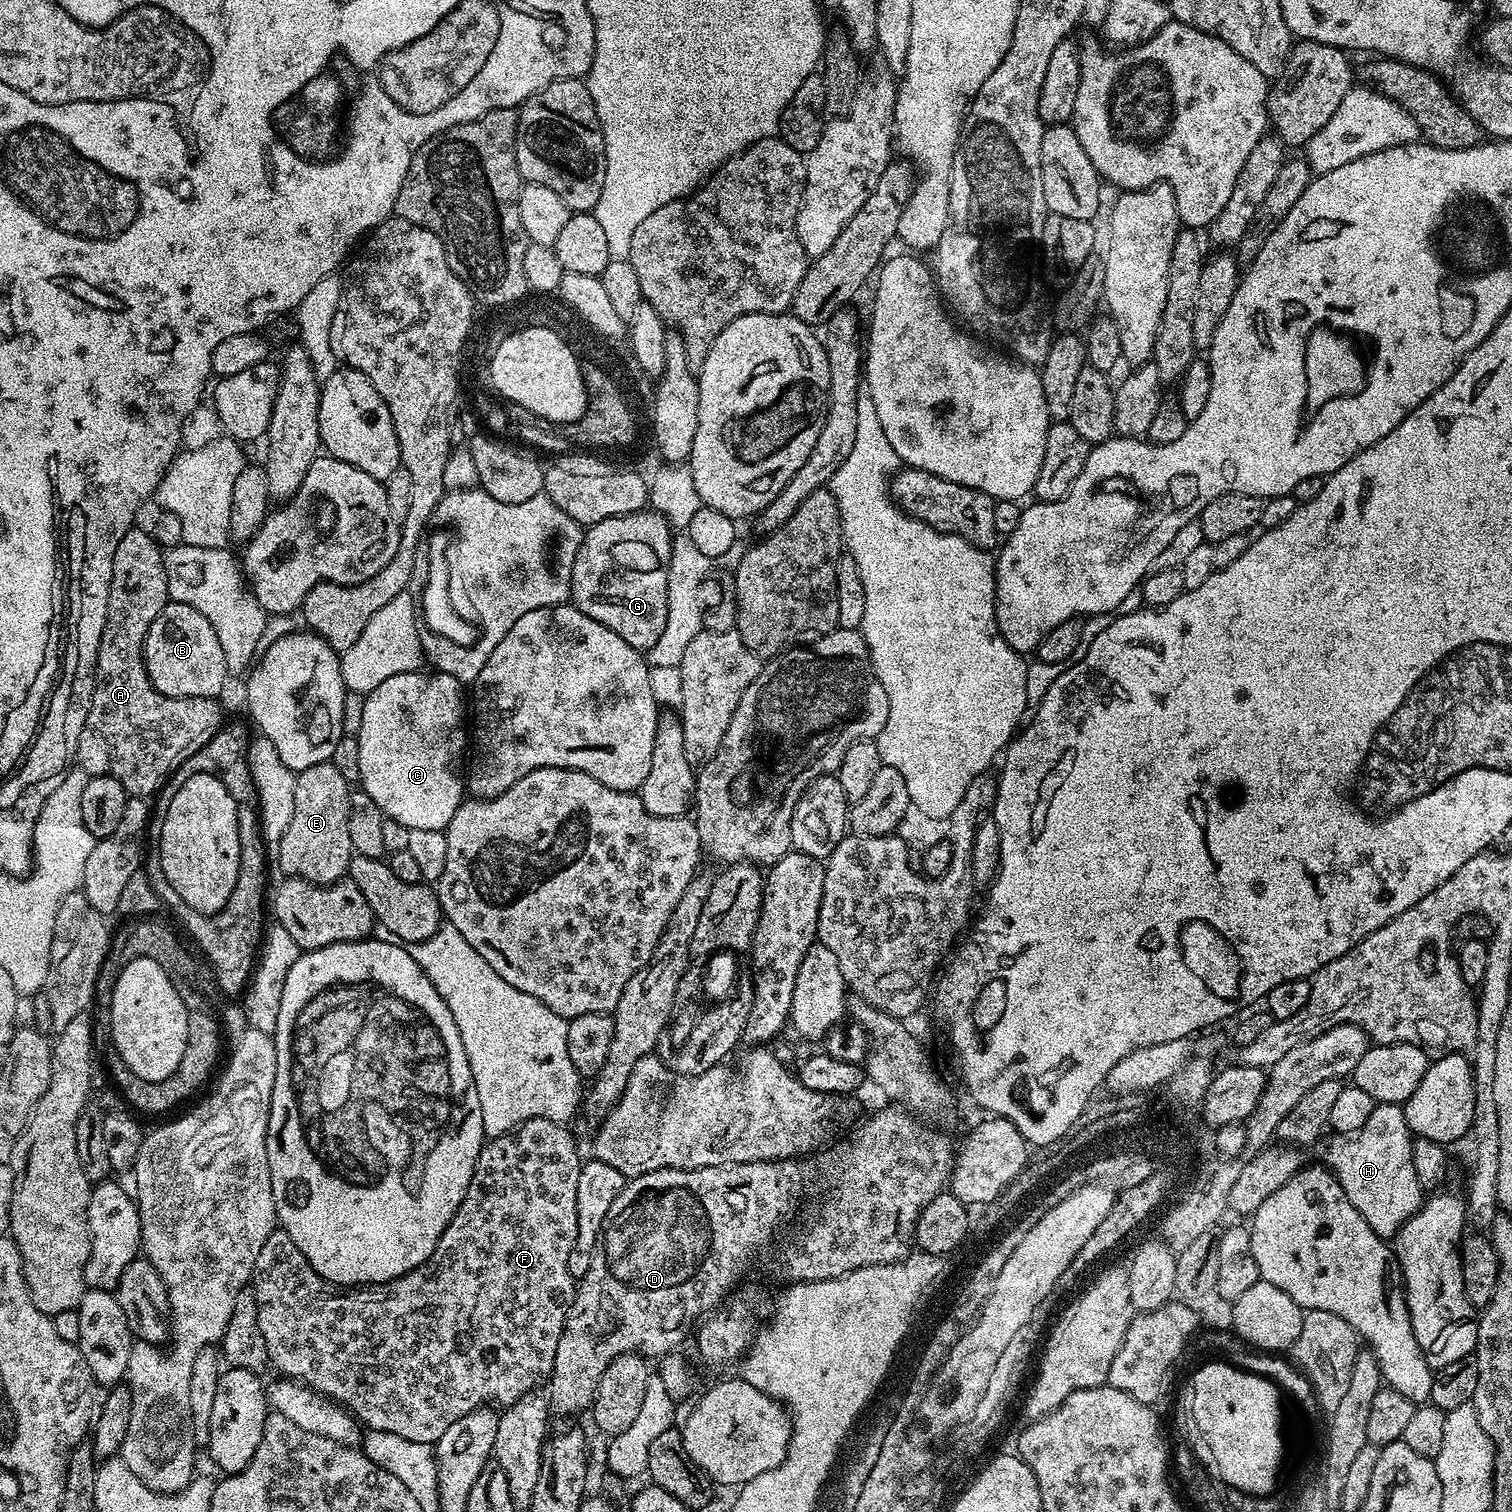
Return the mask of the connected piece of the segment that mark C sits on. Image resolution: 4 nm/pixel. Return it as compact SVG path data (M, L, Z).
M435 670L394 674L394 678L386 678L386 682L382 682L382 686L378 686L374 691L365 695L362 706L362 726L355 734L358 742L358 770L360 771L358 784L363 792L370 794L370 798L374 798L374 802L384 811L387 819L402 822L402 826L414 830L438 830L442 832L447 829L450 818L454 818L458 806L466 799L466 776L462 769L466 764L466 749L470 744L470 732L469 729L468 732L464 729L464 708L466 712L465 685L460 684L458 678L450 678L450 674L442 674Z

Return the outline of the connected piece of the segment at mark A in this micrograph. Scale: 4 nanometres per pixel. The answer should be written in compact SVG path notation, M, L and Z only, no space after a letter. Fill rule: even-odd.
M134 526L122 534L122 542L118 542L118 550L114 550L106 626L96 655L96 685L74 753L75 763L89 776L118 778L132 798L155 797L176 768L182 766L186 758L202 750L202 746L206 746L206 742L210 742L210 738L214 738L226 723L219 699L170 698L150 682L144 665L144 639L154 618L158 618L169 602L164 552L151 531L144 529L143 532L140 526Z

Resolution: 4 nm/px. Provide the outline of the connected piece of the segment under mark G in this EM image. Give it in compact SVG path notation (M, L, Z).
M645 510L591 525L572 567L571 603L582 614L614 630L631 648L647 650L662 638L668 613L668 559L673 529L662 514Z

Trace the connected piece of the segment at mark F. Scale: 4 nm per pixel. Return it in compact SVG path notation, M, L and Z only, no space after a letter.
M534 1118L519 1124L511 1132L491 1137L480 1149L470 1186L466 1186L466 1198L462 1198L454 1218L450 1218L434 1254L430 1254L430 1258L414 1270L385 1284L349 1288L332 1284L318 1275L310 1262L306 1262L306 1254L294 1246L294 1238L290 1238L290 1234L282 1230L272 1232L262 1250L258 1250L250 1281L258 1302L258 1326L262 1326L262 1338L266 1338L271 1367L276 1367L281 1377L299 1380L323 1396L345 1405L365 1429L398 1434L398 1438L410 1438L410 1442L430 1445L435 1445L436 1440L446 1434L446 1429L458 1422L458 1418L476 1408L511 1406L528 1393L537 1391L552 1375L554 1354L558 1354L558 1338L562 1338L568 1311L576 1297L577 1281L570 1274L570 1250L574 1250L574 1238L578 1238L578 1174L582 1155L576 1149L576 1140L570 1129L546 1118Z

